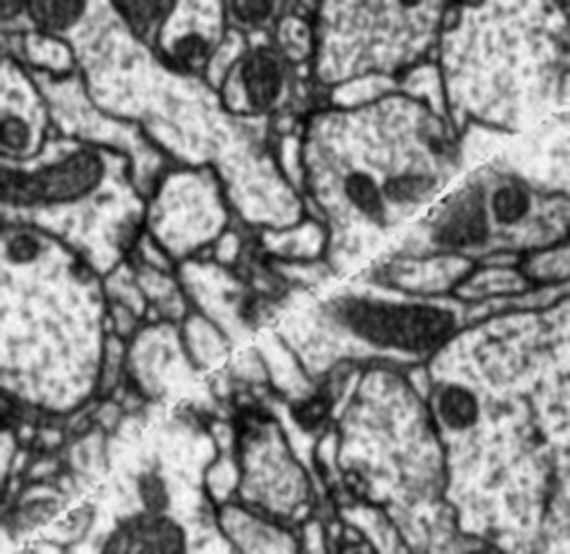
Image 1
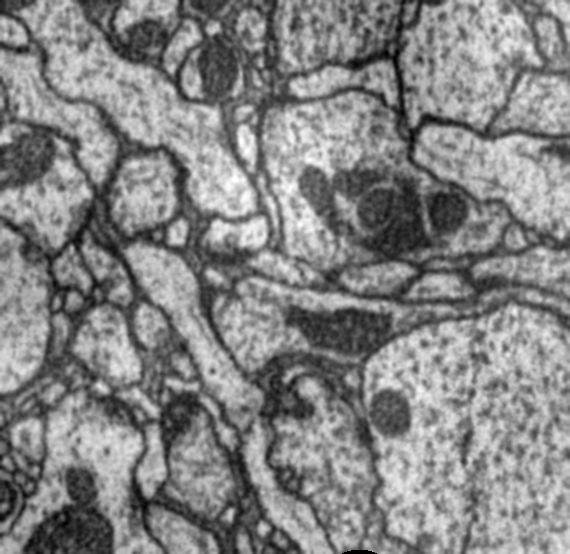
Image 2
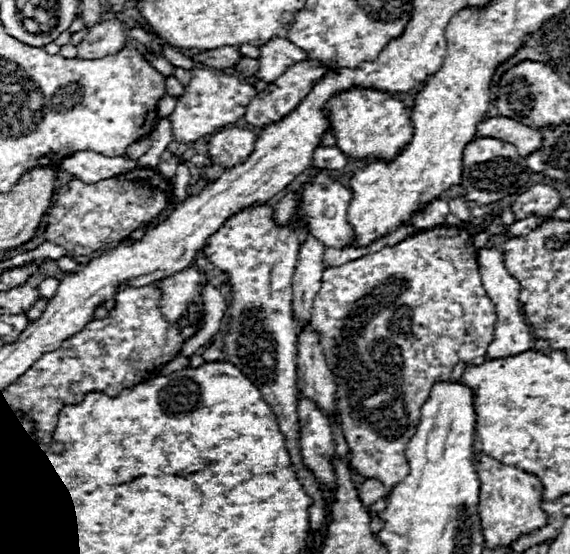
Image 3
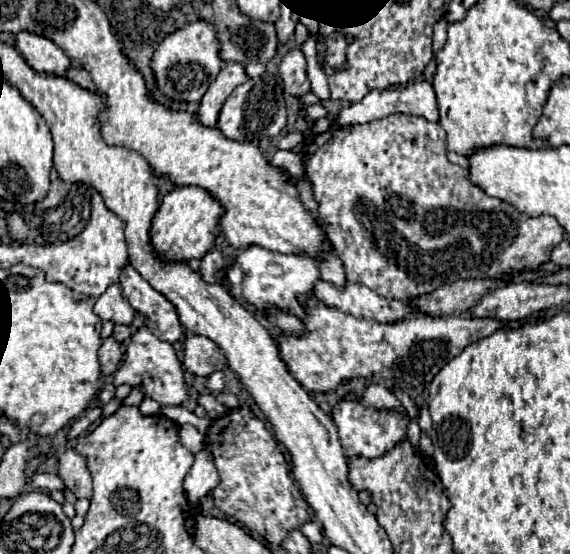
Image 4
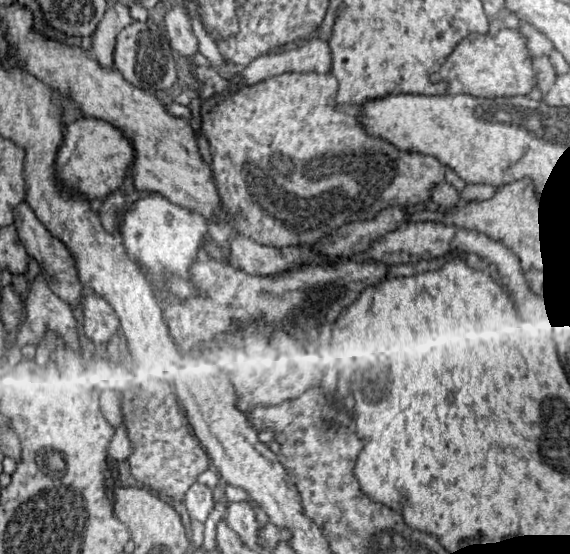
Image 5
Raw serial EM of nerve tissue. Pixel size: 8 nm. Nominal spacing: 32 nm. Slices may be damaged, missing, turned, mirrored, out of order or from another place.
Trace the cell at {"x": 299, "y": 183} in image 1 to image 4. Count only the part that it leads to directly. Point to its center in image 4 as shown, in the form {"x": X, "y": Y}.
{"x": 290, "y": 162}

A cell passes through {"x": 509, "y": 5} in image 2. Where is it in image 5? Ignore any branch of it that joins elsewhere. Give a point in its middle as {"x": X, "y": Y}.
{"x": 400, "y": 21}

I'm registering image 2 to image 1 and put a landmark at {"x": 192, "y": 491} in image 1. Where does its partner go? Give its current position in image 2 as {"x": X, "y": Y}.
{"x": 120, "y": 486}

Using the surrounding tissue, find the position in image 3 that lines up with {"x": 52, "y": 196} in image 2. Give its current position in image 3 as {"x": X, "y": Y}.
{"x": 347, "y": 29}

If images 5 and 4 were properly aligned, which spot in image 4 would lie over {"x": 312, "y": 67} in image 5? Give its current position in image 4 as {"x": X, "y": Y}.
{"x": 420, "y": 112}

